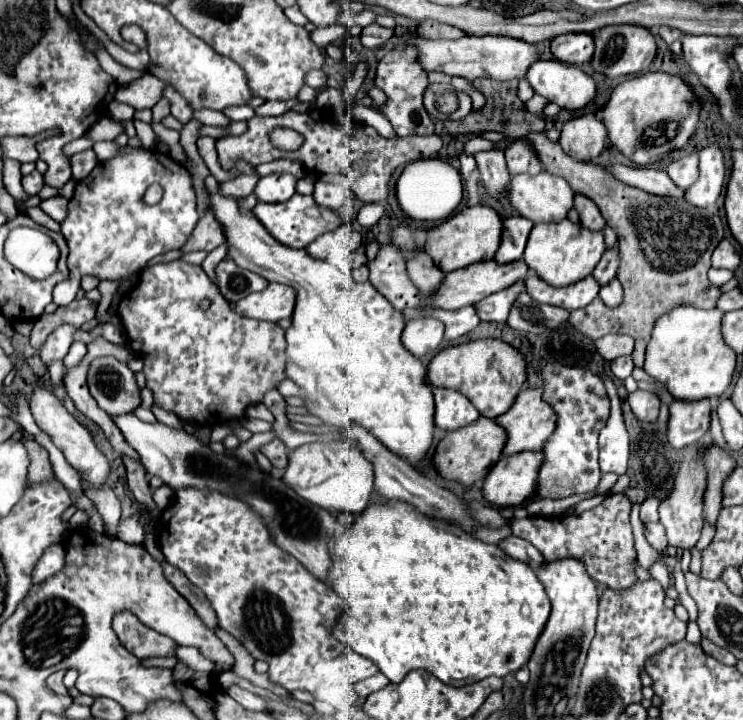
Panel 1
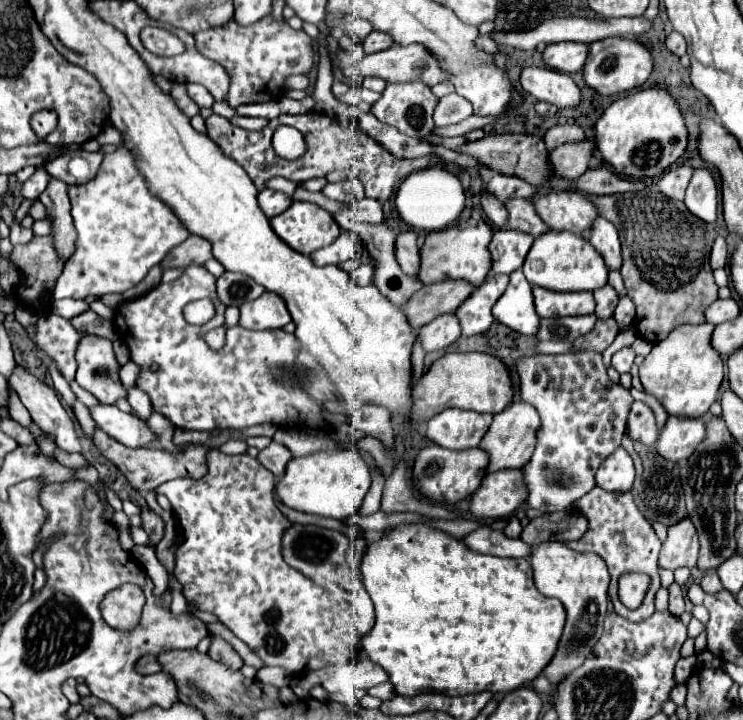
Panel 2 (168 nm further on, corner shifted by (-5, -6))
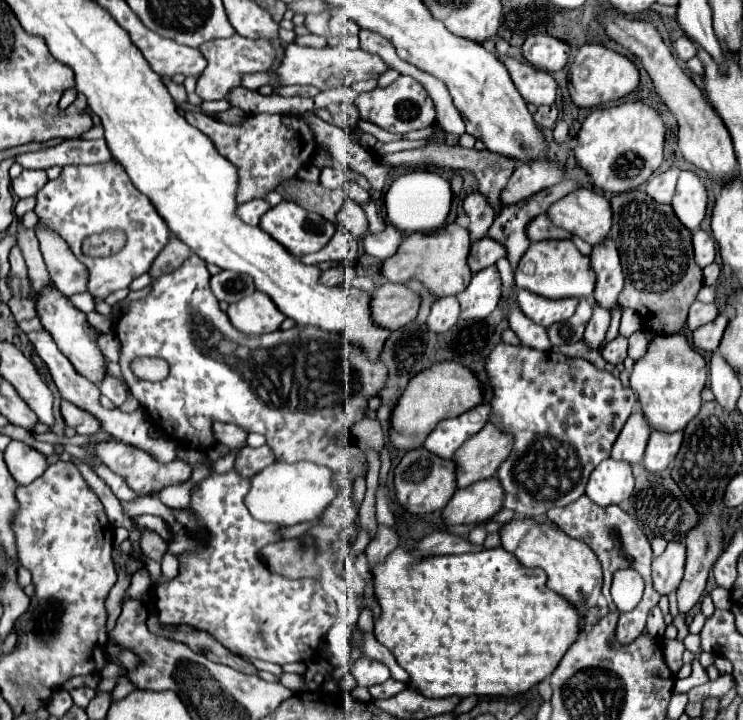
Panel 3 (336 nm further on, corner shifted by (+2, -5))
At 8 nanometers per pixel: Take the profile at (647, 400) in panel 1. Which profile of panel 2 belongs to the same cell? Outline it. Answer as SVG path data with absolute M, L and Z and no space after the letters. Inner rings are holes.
M635 401L633 407L631 407L631 413L629 413L629 431L631 431L631 437L635 441L641 441L645 445L653 445L659 437L659 431L657 431L657 425L655 425L655 415L653 411L641 403L641 401Z

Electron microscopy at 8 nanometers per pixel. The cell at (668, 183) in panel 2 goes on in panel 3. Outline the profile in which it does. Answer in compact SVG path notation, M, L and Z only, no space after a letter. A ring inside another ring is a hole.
M670 168L660 176L654 176L648 184L646 184L646 192L650 198L654 198L660 204L670 204L672 196L674 196L674 188L676 188L676 180L678 180L680 170L678 168Z

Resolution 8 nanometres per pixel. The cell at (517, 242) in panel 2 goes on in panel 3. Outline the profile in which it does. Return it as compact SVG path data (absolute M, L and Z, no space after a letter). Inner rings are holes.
M486 236L486 238L482 238L470 246L468 266L472 272L480 272L480 270L496 264L496 260L504 258L504 256L506 256L504 246L500 246L498 242L494 242L492 238Z

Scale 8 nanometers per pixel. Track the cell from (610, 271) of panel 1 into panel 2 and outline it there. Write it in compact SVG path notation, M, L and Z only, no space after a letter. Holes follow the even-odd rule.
M607 283L607 285L599 287L599 289L595 289L593 295L595 295L595 303L597 303L595 313L597 313L601 319L611 317L613 311L615 311L615 305L617 305L617 301L619 301L617 291Z

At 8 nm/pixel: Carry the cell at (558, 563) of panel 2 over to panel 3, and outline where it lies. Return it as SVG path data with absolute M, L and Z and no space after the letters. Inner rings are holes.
M514 518L500 528L502 548L516 554L524 566L544 568L548 574L548 588L570 600L580 614L590 616L602 590L602 568L596 554L580 540L568 538L558 528L536 522L534 518Z

